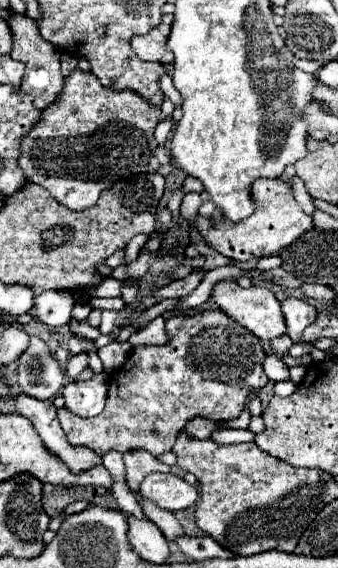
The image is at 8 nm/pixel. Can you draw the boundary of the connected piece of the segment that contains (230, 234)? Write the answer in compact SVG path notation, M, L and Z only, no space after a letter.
M260 178L254 182L254 200L258 200L254 214L238 224L230 224L230 220L204 220L196 218L196 226L206 240L208 246L218 250L220 254L228 256L230 260L250 260L278 254L282 248L292 244L302 232L314 228L314 220L306 214L294 198L294 190L290 182L282 178Z

